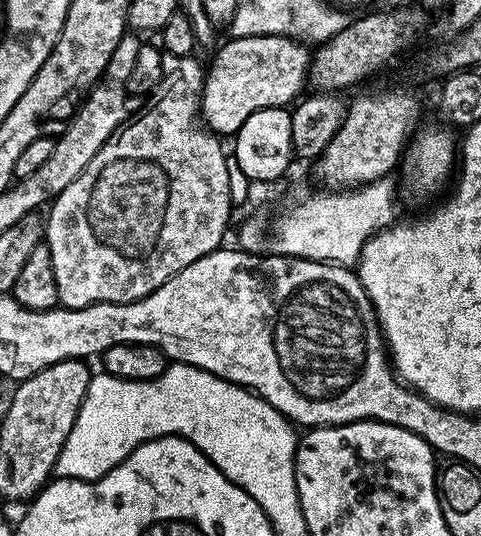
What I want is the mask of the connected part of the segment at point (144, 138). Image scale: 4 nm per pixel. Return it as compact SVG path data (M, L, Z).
M168 55L163 62L163 80L160 81L158 86L148 95L147 100L151 102L151 105L140 114L139 117L128 119L122 126L119 126L112 132L112 136L108 138L107 144L101 146L97 150L96 156L91 162L83 167L83 171L80 172L77 178L73 178L73 182L69 182L69 186L65 186L65 190L61 190L61 194L56 196L49 205L49 211L45 216L45 242L49 246L49 254L53 254L53 276L57 278L57 294L59 295L59 304L64 308L84 308L90 304L128 304L134 300L140 300L145 298L153 290L157 290L157 286L164 284L166 280L173 274L177 274L181 270L185 270L185 266L189 266L193 262L197 262L197 258L201 258L205 254L215 251L224 243L223 235L227 232L227 223L231 220L231 211L233 211L233 205L231 202L231 195L229 194L229 170L227 169L227 161L229 159L228 153L223 153L223 148L220 137L216 133L208 130L206 127L201 126L201 97L203 94L203 77L205 75L204 65L199 65L195 61L194 55L188 56L170 56Z

